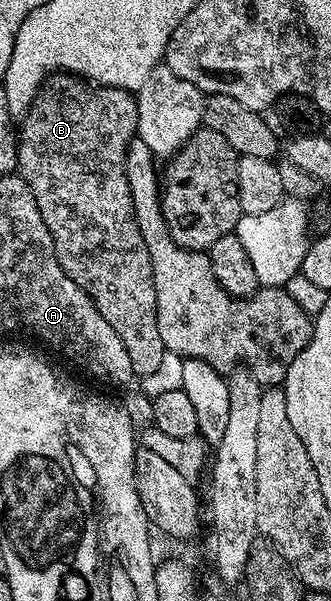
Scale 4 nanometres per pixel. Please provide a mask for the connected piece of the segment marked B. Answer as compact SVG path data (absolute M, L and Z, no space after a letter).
M57 72L45 81L19 123L16 165L20 177L26 180L30 192L34 192L38 212L42 212L42 220L54 240L58 264L62 264L66 276L90 296L94 308L106 316L106 324L118 332L118 340L126 344L126 353L130 355L133 375L143 379L158 369L166 351L162 335L158 333L152 260L137 224L125 173L125 156L128 145L136 137L137 122L138 108L133 91L97 86L74 74Z

